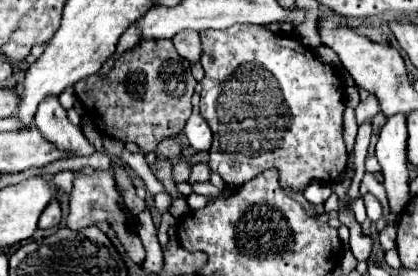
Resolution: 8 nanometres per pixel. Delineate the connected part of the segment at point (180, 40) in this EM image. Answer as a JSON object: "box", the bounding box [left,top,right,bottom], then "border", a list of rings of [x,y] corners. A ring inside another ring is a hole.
{"box":[173,30,201,64],"border":[[[195,30],[177,32],[173,36],[173,44],[175,44],[177,52],[185,60],[189,60],[191,64],[197,64],[201,60],[201,38],[199,38],[199,32],[195,32]]]}

